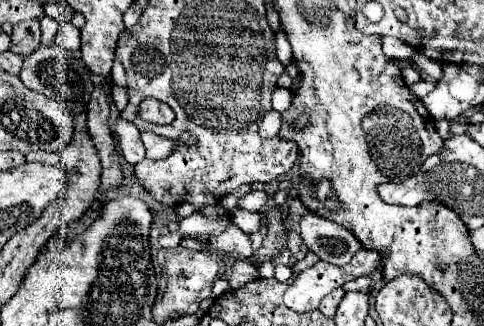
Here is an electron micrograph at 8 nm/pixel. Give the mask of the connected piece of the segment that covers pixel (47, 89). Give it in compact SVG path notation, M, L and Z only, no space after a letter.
M39 46L33 54L25 56L19 78L25 84L25 88L39 92L51 100L57 100L59 104L63 104L63 108L69 108L69 112L85 112L89 96L93 92L93 82L89 70L81 60L81 54L65 52L63 48L55 46Z

